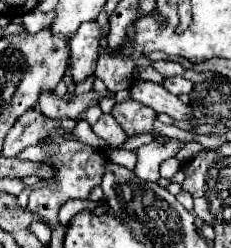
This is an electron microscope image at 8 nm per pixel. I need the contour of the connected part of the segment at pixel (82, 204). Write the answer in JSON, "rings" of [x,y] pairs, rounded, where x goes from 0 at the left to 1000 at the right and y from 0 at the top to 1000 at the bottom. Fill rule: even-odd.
{"rings":[[[307,802],[294,806],[255,847],[251,887],[264,907],[294,907],[312,875],[364,843],[407,847],[429,831],[394,806]]]}

